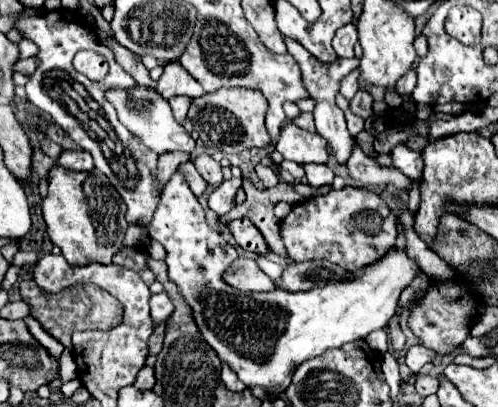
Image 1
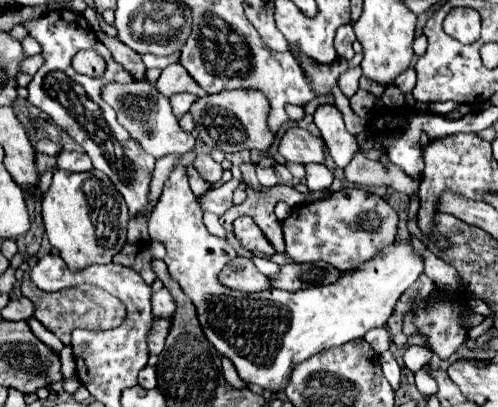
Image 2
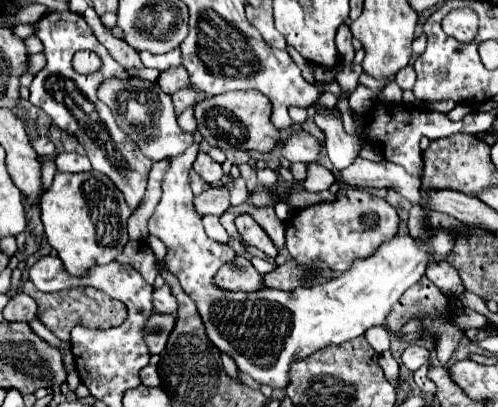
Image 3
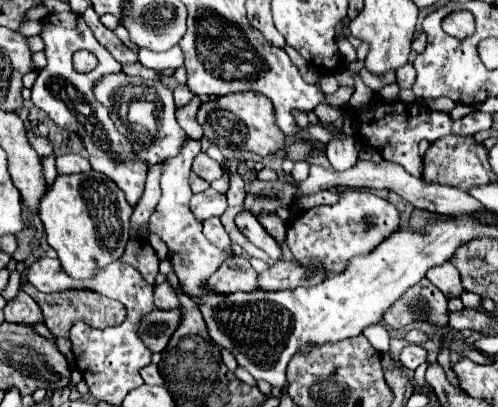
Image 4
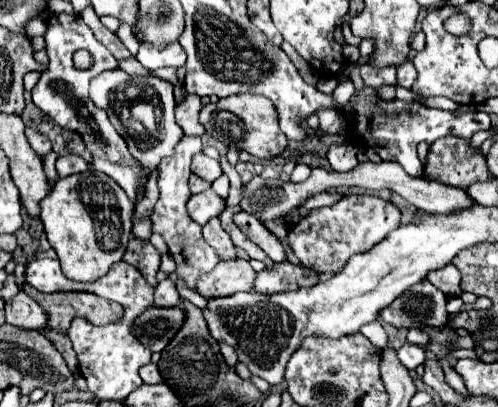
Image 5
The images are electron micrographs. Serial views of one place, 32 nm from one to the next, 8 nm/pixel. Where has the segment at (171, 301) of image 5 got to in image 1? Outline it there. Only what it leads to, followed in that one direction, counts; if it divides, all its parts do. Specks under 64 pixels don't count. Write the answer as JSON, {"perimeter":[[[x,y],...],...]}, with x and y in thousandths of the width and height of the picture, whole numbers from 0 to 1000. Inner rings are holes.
{"perimeter":[[[329,713],[301,732],[301,757],[305,757],[301,771],[305,771],[309,796],[321,796],[321,791],[337,786],[337,776],[349,767],[349,752],[345,752],[345,742],[341,742],[341,732]]]}

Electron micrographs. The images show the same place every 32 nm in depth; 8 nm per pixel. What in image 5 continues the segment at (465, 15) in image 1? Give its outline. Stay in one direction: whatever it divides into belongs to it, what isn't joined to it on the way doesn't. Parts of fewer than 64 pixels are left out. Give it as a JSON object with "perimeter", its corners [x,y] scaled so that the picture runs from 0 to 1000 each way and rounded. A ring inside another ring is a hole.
{"perimeter":[[[932,34],[908,39],[904,49],[896,49],[896,74],[900,74],[904,84],[916,84],[916,88],[936,84],[936,79],[944,74],[944,49],[940,49],[940,39],[932,39]]]}

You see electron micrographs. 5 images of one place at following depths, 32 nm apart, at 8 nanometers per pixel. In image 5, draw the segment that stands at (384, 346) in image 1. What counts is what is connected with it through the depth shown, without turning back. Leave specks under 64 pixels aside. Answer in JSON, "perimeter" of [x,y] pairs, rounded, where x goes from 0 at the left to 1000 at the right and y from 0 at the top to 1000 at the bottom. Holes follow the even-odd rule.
{"perimeter":[[[747,791],[747,796],[735,796],[731,806],[723,806],[723,821],[731,821],[755,855],[771,855],[779,845],[779,821],[775,811],[767,806],[763,791]]]}

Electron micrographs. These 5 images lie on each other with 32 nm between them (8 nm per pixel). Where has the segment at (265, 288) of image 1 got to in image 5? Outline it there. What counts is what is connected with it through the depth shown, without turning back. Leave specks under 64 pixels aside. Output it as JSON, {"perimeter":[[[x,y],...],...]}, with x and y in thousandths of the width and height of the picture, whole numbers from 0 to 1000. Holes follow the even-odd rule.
{"perimeter":[[[458,639],[442,644],[426,668],[402,678],[394,693],[394,717],[414,737],[466,727],[474,717],[502,717],[510,703],[514,668],[498,639]]]}

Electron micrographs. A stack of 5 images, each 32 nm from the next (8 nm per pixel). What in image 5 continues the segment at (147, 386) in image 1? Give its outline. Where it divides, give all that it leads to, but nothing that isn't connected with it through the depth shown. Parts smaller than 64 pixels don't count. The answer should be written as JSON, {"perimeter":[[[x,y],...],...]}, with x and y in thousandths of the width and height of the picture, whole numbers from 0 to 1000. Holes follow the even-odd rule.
{"perimeter":[[[293,894],[281,904],[281,929],[289,943],[321,943],[325,939],[325,924],[317,914],[317,899],[313,894]]]}

